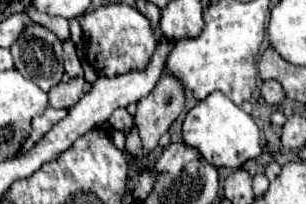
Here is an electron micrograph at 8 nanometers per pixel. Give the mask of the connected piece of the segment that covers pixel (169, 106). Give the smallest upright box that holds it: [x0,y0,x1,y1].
[135,76,183,152]

